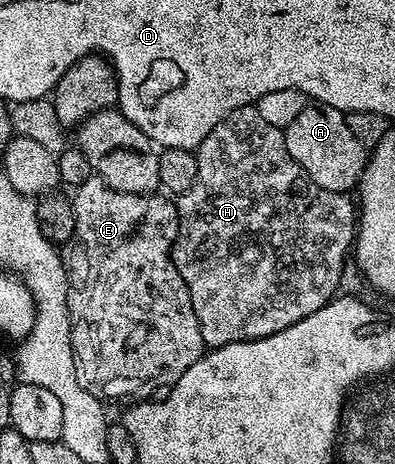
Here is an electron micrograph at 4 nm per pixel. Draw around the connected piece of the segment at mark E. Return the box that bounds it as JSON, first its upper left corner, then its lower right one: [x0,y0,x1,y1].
[65,177,207,401]

